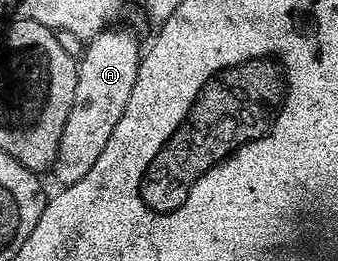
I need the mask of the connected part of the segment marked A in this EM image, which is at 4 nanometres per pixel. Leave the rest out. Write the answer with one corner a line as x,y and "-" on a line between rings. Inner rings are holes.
119,28
100,30
99,35
90,39
78,59
77,92
73,92
73,108
69,108
69,120
61,132
57,156
53,163
55,178
60,187
72,186
93,168
97,156
101,156
129,96
133,84
137,84
137,72
141,57
141,45
135,38
122,34

